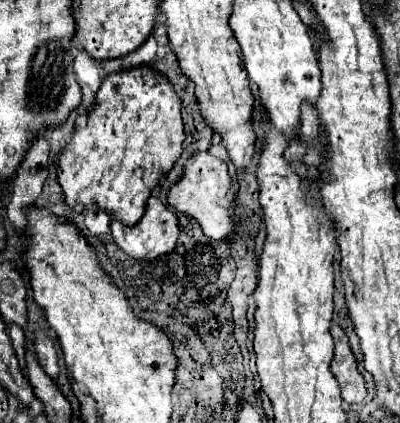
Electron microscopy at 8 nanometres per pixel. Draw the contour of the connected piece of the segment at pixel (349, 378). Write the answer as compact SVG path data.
M332 324L332 336L336 342L336 350L334 350L334 360L332 360L332 374L340 384L342 390L342 400L346 404L360 404L366 398L366 386L364 386L364 378L356 368L356 358L350 350L348 344L348 336L344 334L344 330L338 324Z

